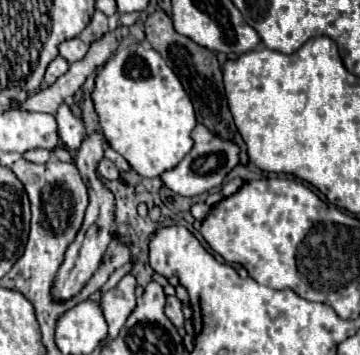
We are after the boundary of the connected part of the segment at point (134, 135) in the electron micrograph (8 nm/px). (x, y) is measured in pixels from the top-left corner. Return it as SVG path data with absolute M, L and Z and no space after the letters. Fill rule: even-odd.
M136 41L136 43L128 43L126 47L118 49L96 75L90 97L92 97L94 111L98 115L98 123L100 123L104 139L142 177L160 177L162 171L176 167L182 161L182 157L192 149L190 133L196 127L194 107L180 79L176 77L176 73L166 65L162 55L158 55L158 51L154 51L152 47Z

